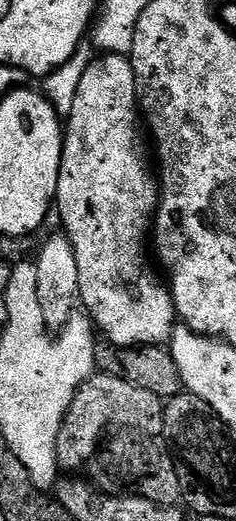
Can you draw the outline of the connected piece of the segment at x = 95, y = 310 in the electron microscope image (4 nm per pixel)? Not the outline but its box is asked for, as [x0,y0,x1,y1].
[54,53,178,349]

